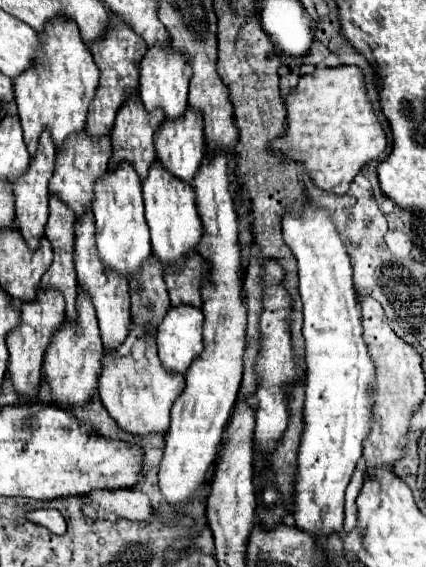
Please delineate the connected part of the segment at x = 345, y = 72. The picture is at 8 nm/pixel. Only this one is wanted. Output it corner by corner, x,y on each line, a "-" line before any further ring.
336,66
336,68
316,68
312,74
300,76
300,82
286,96
286,138
274,142
274,150
286,150
294,162
300,162
308,172
310,180
332,194
346,194
350,182
360,172
364,164
378,158
386,148
386,136
378,124
372,106
366,96
364,78
358,66

